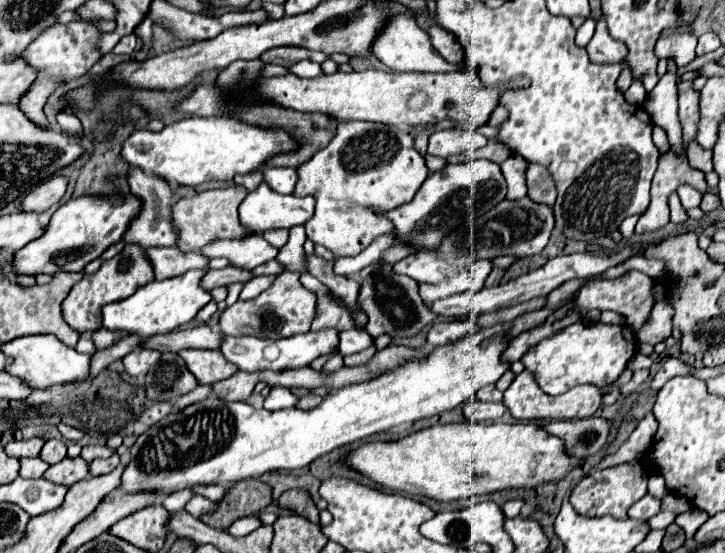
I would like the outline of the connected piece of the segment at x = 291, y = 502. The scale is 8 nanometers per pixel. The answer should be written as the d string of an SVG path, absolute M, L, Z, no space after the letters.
M293 488L293 490L287 490L279 496L277 500L277 506L279 508L287 508L291 512L297 512L299 516L307 518L309 522L313 524L319 524L319 510L315 506L315 502L311 500L311 494L307 490L301 490L301 488Z

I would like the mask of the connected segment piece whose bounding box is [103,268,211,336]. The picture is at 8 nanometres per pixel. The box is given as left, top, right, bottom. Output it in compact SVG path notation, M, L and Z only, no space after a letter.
M209 268L203 270L189 270L181 276L167 278L167 280L153 280L145 284L145 288L139 288L133 296L117 302L107 304L103 308L103 326L105 328L121 328L125 332L137 334L137 336L153 336L159 332L171 332L181 324L191 322L197 312L211 300L211 294L201 288L201 278L209 272Z

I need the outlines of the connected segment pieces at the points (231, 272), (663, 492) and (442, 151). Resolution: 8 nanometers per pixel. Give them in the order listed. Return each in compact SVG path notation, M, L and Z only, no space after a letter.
M229 266L229 268L223 268L223 270L211 270L211 272L205 276L203 284L205 284L205 288L213 290L213 288L217 288L217 286L229 286L229 284L235 284L235 282L245 284L245 282L249 282L251 278L253 278L253 274L251 274L249 270L241 270L241 268Z
M653 474L648 479L648 493L661 499L671 492L667 490L663 476L660 474Z
M455 126L455 128L449 128L449 130L435 132L429 138L429 154L449 158L453 154L463 154L467 150L475 152L475 150L483 148L487 142L489 140L483 134L461 130L461 128Z

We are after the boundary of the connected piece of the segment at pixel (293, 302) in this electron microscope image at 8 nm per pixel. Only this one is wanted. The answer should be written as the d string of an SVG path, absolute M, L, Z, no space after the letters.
M287 270L281 276L277 276L275 282L257 298L247 302L237 300L233 306L229 306L221 314L219 326L221 326L221 332L227 336L249 334L265 340L279 340L279 338L289 338L295 334L309 332L311 322L315 320L315 312L317 312L317 296L301 286L297 272Z

